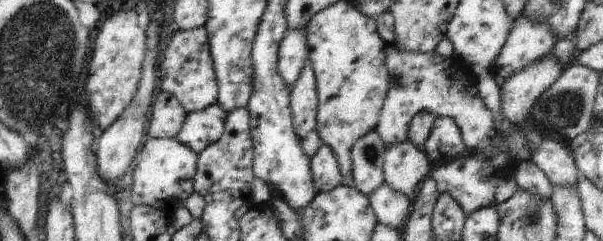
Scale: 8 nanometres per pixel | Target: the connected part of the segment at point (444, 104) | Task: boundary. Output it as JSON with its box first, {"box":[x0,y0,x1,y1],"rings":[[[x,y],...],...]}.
{"box":[376,44,511,172],"rings":[[[394,44],[388,45],[385,49],[385,66],[389,73],[389,90],[383,103],[383,108],[380,110],[376,133],[385,143],[385,148],[390,144],[406,141],[409,132],[410,122],[414,116],[419,113],[429,113],[432,117],[449,117],[454,120],[454,123],[461,131],[464,145],[470,151],[481,153],[489,162],[500,172],[504,172],[509,166],[511,159],[495,142],[497,132],[495,131],[495,123],[492,119],[490,110],[486,104],[480,99],[479,91],[477,90],[477,78],[469,71],[469,67],[456,55],[453,54],[449,58],[442,57],[436,51],[428,53],[418,53],[413,51],[404,51],[398,49]]]}

